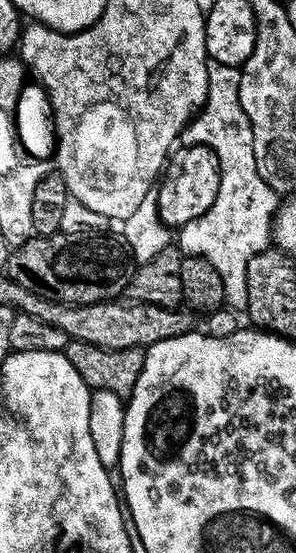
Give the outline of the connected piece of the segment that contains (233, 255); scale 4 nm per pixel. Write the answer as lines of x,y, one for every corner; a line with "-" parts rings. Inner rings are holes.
209,60
208,94
203,107
189,121
187,132
196,133
195,144
205,145
217,156
221,182
213,206
178,229
178,248
185,257
205,257
222,275
224,300
233,311
247,310
246,267
254,255
269,248
278,208
278,194
258,175
254,135
240,102
240,69

